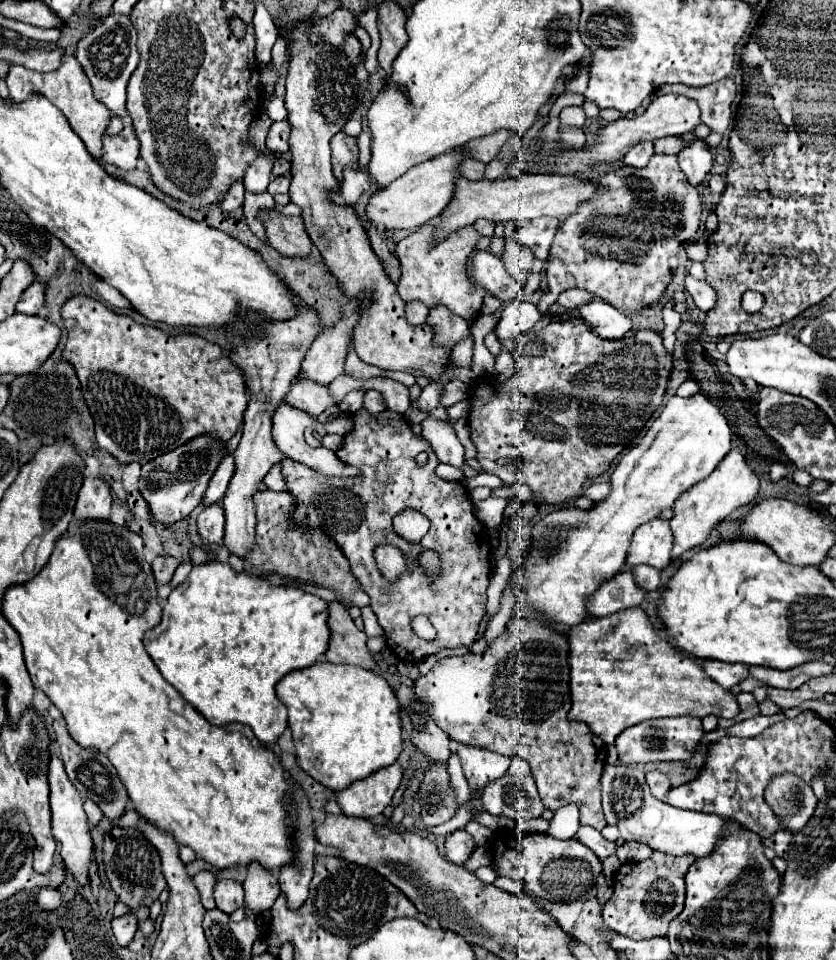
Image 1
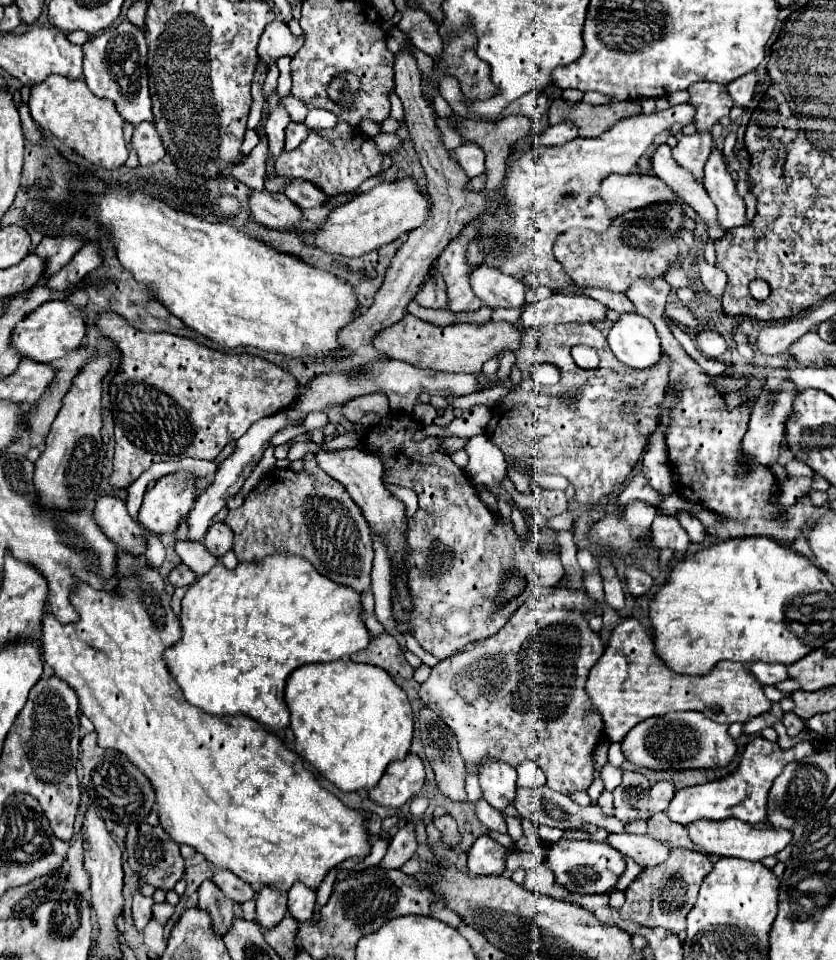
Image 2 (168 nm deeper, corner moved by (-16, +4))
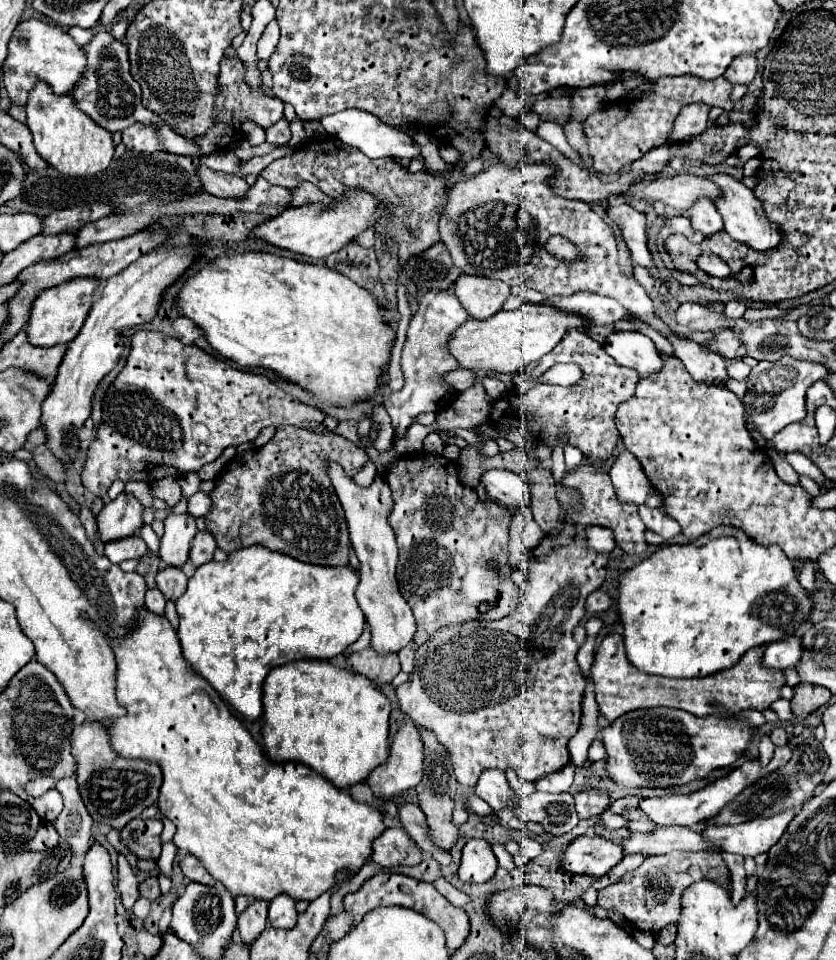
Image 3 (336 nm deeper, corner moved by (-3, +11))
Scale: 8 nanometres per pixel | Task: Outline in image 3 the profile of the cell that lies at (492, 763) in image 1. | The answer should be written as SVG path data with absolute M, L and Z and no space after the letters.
M497 768L481 772L475 784L475 794L483 798L495 812L499 812L505 806L511 806L511 798L513 798L513 790L505 778L505 772Z

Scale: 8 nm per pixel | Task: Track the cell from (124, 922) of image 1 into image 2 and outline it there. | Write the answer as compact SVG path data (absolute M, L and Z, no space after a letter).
M140 889L134 893L132 917L134 917L134 925L136 925L138 931L142 931L146 927L146 923L152 919L152 905L154 905L152 897L144 897L140 893Z

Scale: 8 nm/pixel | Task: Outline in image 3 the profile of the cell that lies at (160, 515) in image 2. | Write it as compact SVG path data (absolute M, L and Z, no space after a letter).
M119 494L115 500L107 502L97 514L99 538L103 542L133 536L143 526L145 506L133 494Z

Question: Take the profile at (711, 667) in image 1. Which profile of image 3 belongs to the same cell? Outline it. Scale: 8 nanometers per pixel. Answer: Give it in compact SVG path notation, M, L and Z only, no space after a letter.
M791 636L787 640L767 644L761 664L771 670L785 670L785 668L797 666L799 658L801 658L801 638Z

